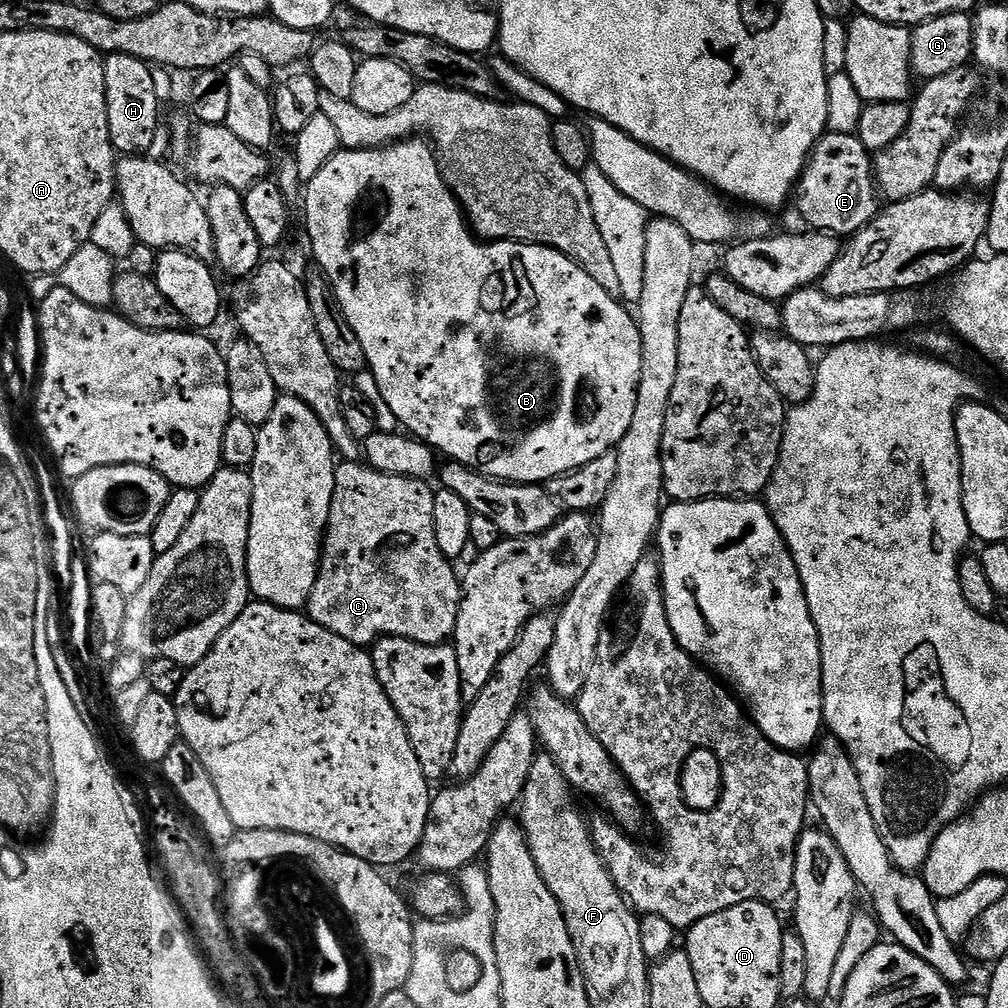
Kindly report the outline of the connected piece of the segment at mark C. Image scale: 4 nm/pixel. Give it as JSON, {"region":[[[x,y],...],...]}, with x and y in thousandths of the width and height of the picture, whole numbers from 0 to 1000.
{"region":[[[341,458],[333,466],[333,485],[327,502],[325,523],[321,525],[321,538],[317,550],[317,568],[313,570],[312,585],[304,600],[304,610],[315,621],[335,629],[335,633],[343,633],[343,637],[368,641],[383,631],[398,631],[400,635],[410,635],[416,639],[439,639],[452,625],[458,579],[451,567],[449,557],[443,556],[435,546],[435,534],[431,534],[431,494],[433,488],[428,479],[412,476],[406,472],[392,472],[376,468],[374,464],[365,463],[361,458]]]}

